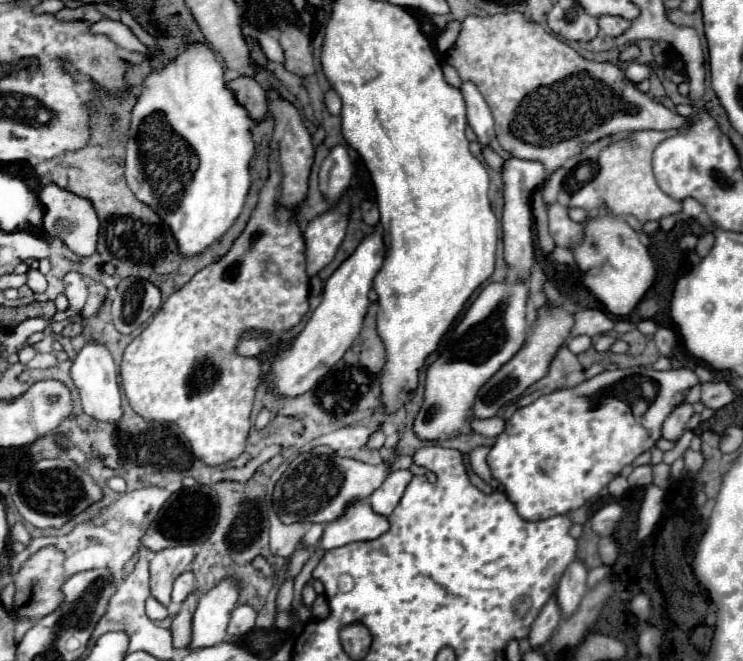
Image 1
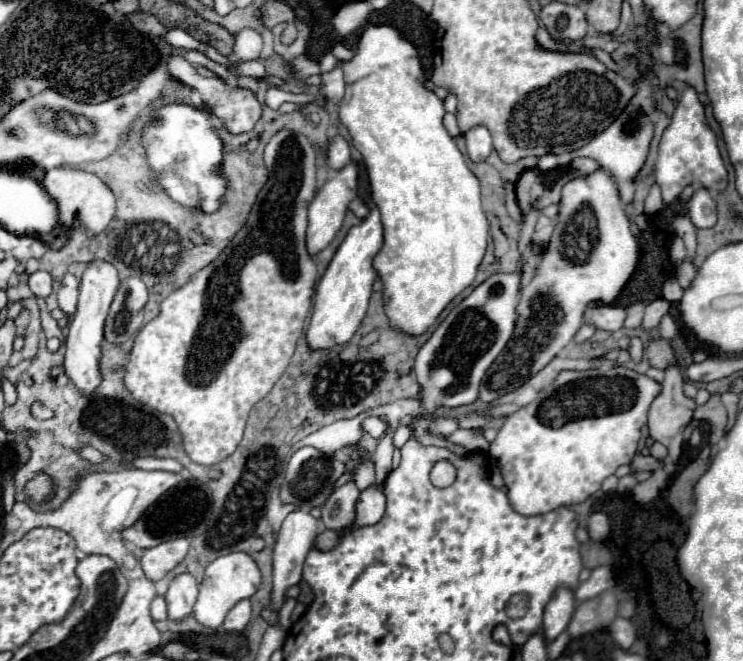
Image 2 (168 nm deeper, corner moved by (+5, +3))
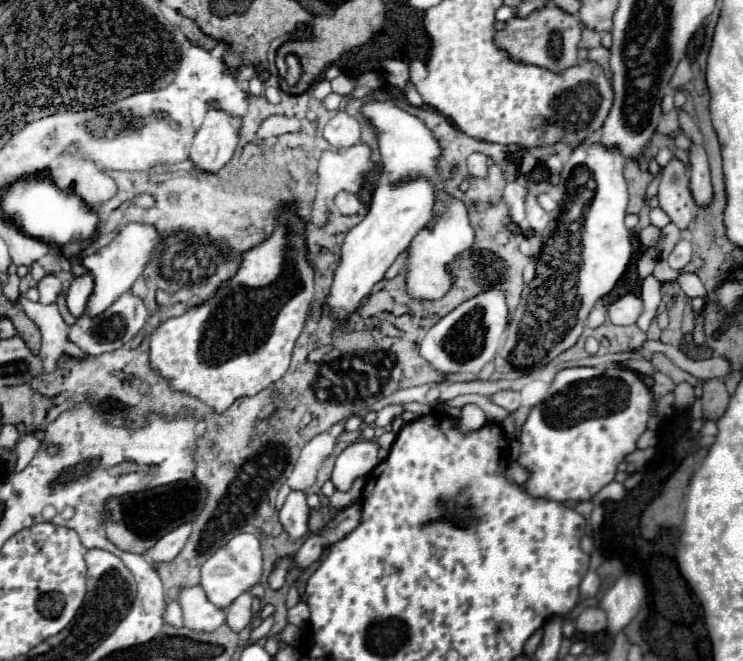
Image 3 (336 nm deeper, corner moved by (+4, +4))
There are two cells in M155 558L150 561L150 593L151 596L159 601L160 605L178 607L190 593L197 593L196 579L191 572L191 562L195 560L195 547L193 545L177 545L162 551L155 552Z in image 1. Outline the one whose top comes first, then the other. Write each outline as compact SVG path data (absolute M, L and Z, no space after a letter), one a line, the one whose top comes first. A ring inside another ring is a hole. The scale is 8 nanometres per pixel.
M177 545L155 552L155 558L150 561L150 593L151 596L171 609L172 585L176 577L189 571L191 562L195 560L193 545Z
M185 571L181 573L179 577L176 577L172 585L172 604L173 607L180 606L182 601L185 601L185 598L189 596L190 593L197 593L196 579L194 573Z

